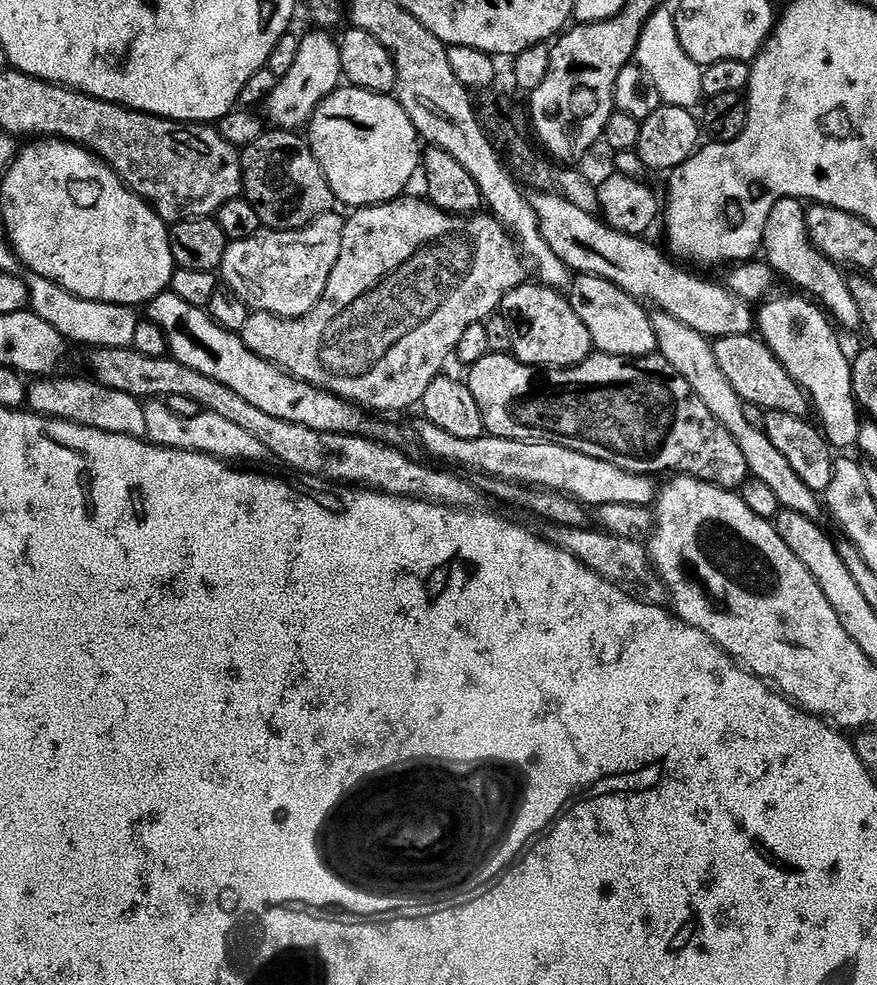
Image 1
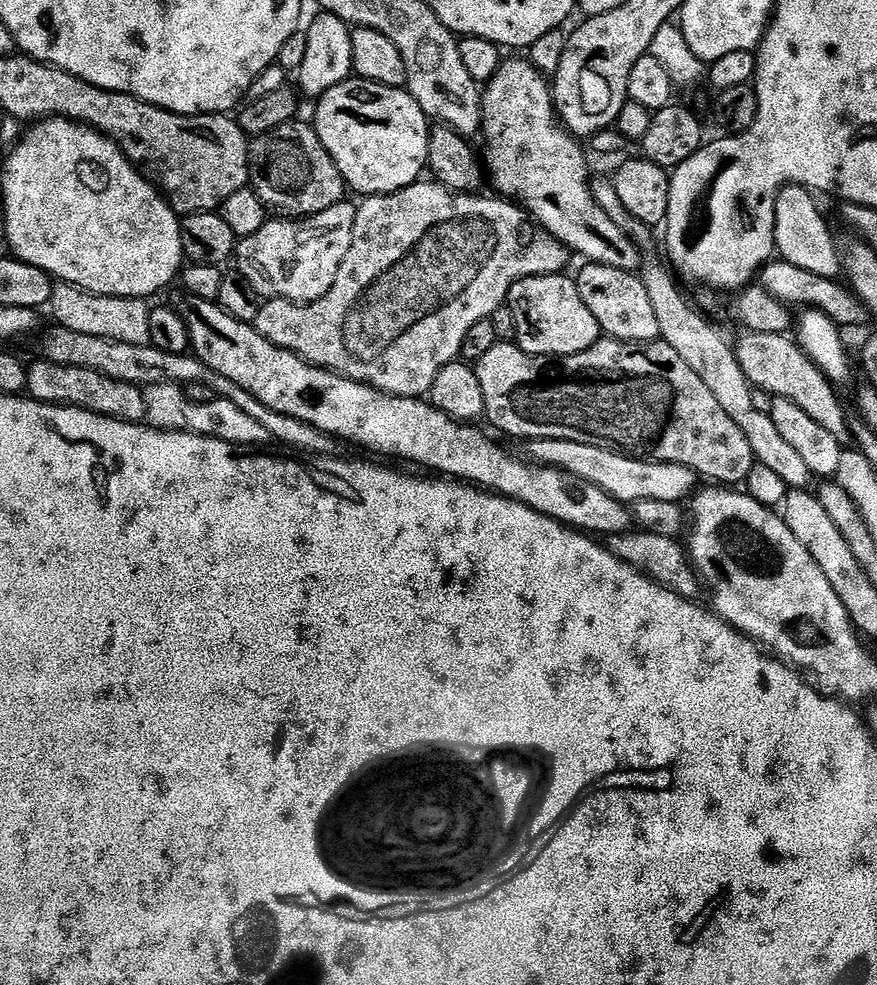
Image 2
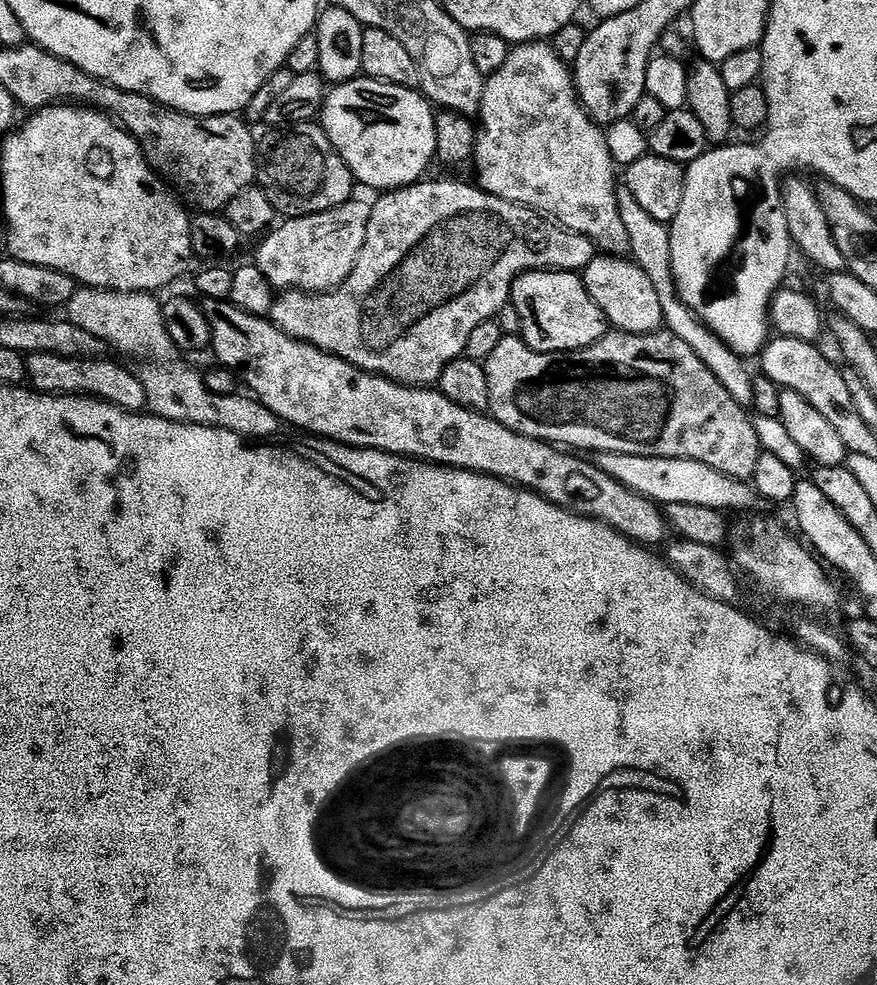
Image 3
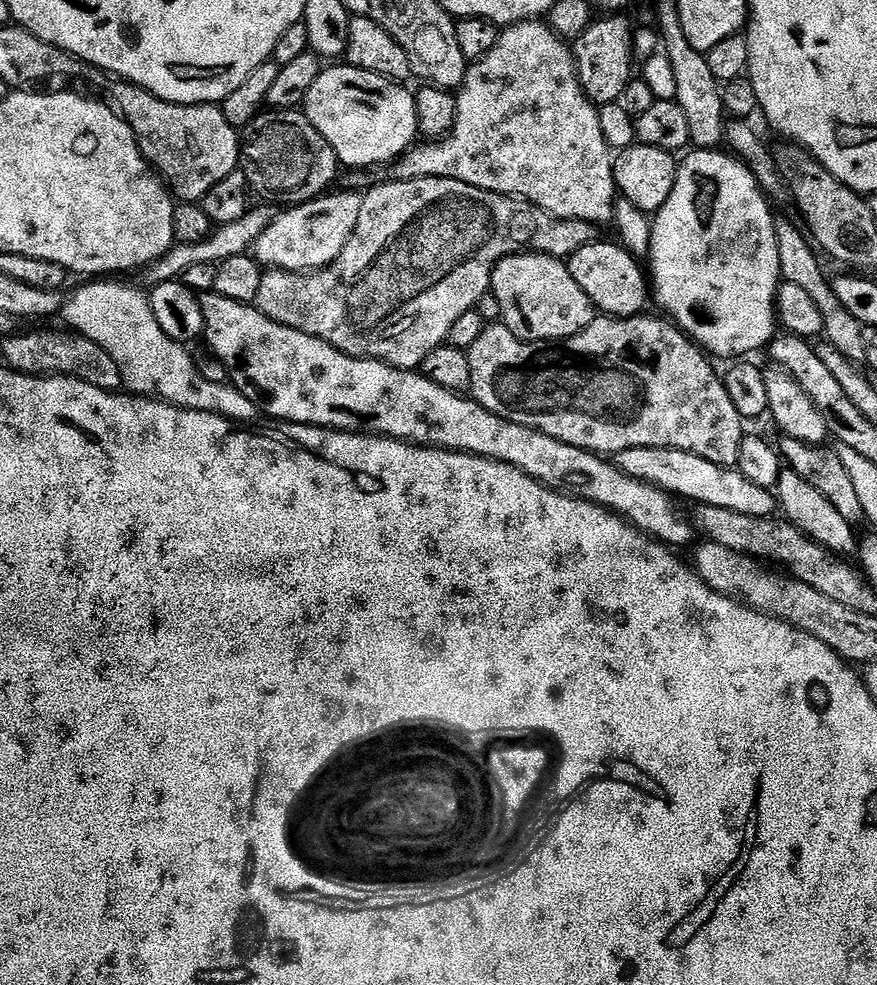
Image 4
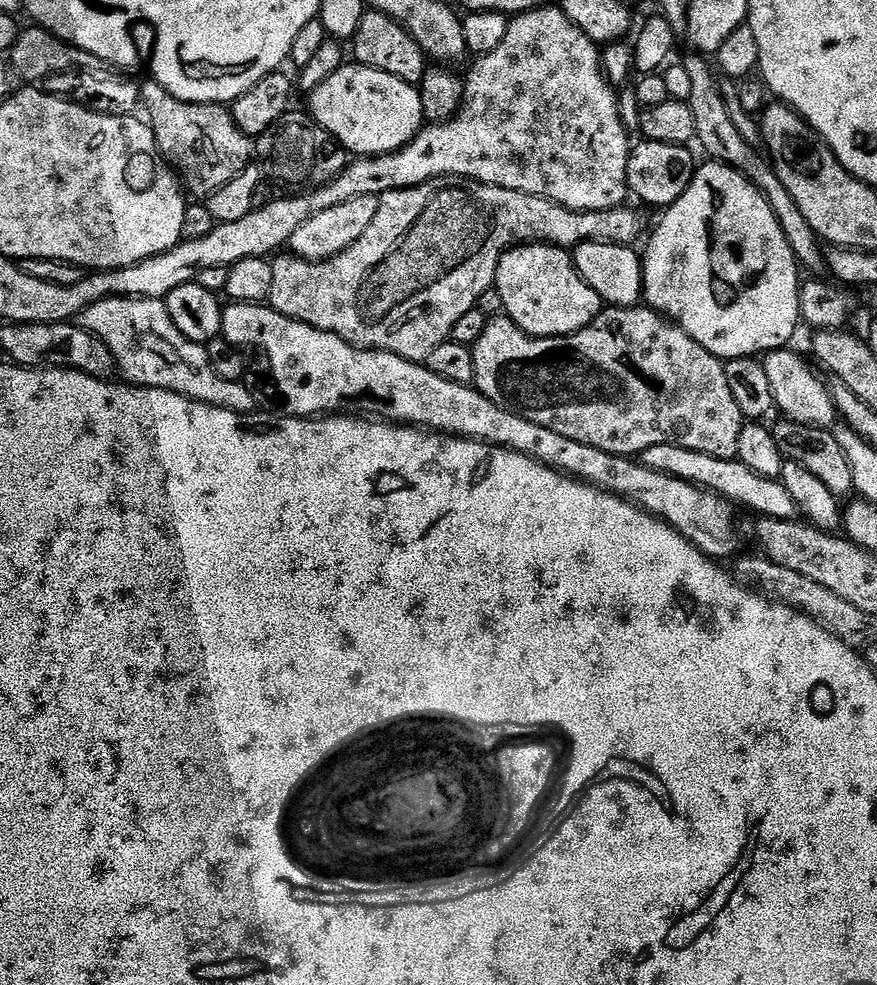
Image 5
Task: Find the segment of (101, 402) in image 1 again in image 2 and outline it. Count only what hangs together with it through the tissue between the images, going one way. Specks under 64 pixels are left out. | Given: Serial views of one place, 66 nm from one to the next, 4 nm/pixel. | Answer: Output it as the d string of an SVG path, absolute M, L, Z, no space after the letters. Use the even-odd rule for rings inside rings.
M37 358L26 368L26 392L39 404L63 404L69 408L84 408L98 416L127 422L140 422L145 419L144 394L133 384L122 384L110 380L97 372L78 366L51 364L49 360Z

